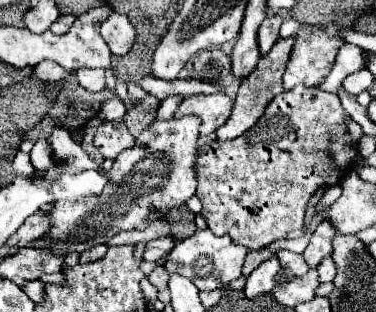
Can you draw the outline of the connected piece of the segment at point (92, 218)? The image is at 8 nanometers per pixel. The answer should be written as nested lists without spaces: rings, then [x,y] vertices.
[[[181,117],[169,121],[155,121],[149,129],[145,129],[135,147],[123,151],[111,171],[105,171],[97,165],[79,143],[71,139],[67,131],[55,129],[51,135],[51,149],[53,149],[53,165],[47,169],[47,177],[51,181],[57,179],[59,173],[81,173],[85,169],[95,169],[97,173],[105,175],[109,183],[105,185],[103,193],[97,197],[85,197],[81,201],[53,201],[51,211],[45,213],[51,227],[43,235],[45,241],[51,245],[41,247],[43,251],[51,251],[53,255],[67,255],[67,253],[85,253],[95,245],[107,243],[121,231],[137,229],[151,211],[167,215],[171,209],[181,207],[191,195],[195,195],[197,179],[195,179],[195,155],[197,155],[197,139],[199,139],[199,125],[201,119],[197,117]]]

